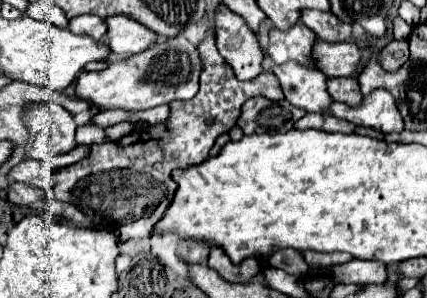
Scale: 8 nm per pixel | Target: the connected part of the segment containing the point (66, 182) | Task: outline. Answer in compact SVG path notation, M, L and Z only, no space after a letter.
M213 23L209 25L205 41L199 45L199 53L203 57L201 89L191 101L173 101L171 103L171 117L169 117L167 125L137 129L119 141L91 145L91 157L83 159L81 163L75 163L73 167L67 167L67 169L55 173L55 179L59 183L59 199L77 205L89 219L93 219L95 227L117 229L121 241L127 241L133 237L153 235L155 225L159 223L161 215L165 215L165 207L169 207L169 203L173 201L173 195L177 191L177 183L173 183L171 171L177 167L193 167L197 163L203 163L209 157L209 149L213 147L215 139L219 135L227 133L237 123L241 105L247 99L257 97L257 95L263 95L263 97L273 99L273 101L283 99L283 91L277 83L277 77L273 77L271 71L263 71L253 81L239 81L235 77L235 73L227 67L227 63L221 59L221 55L217 51Z

